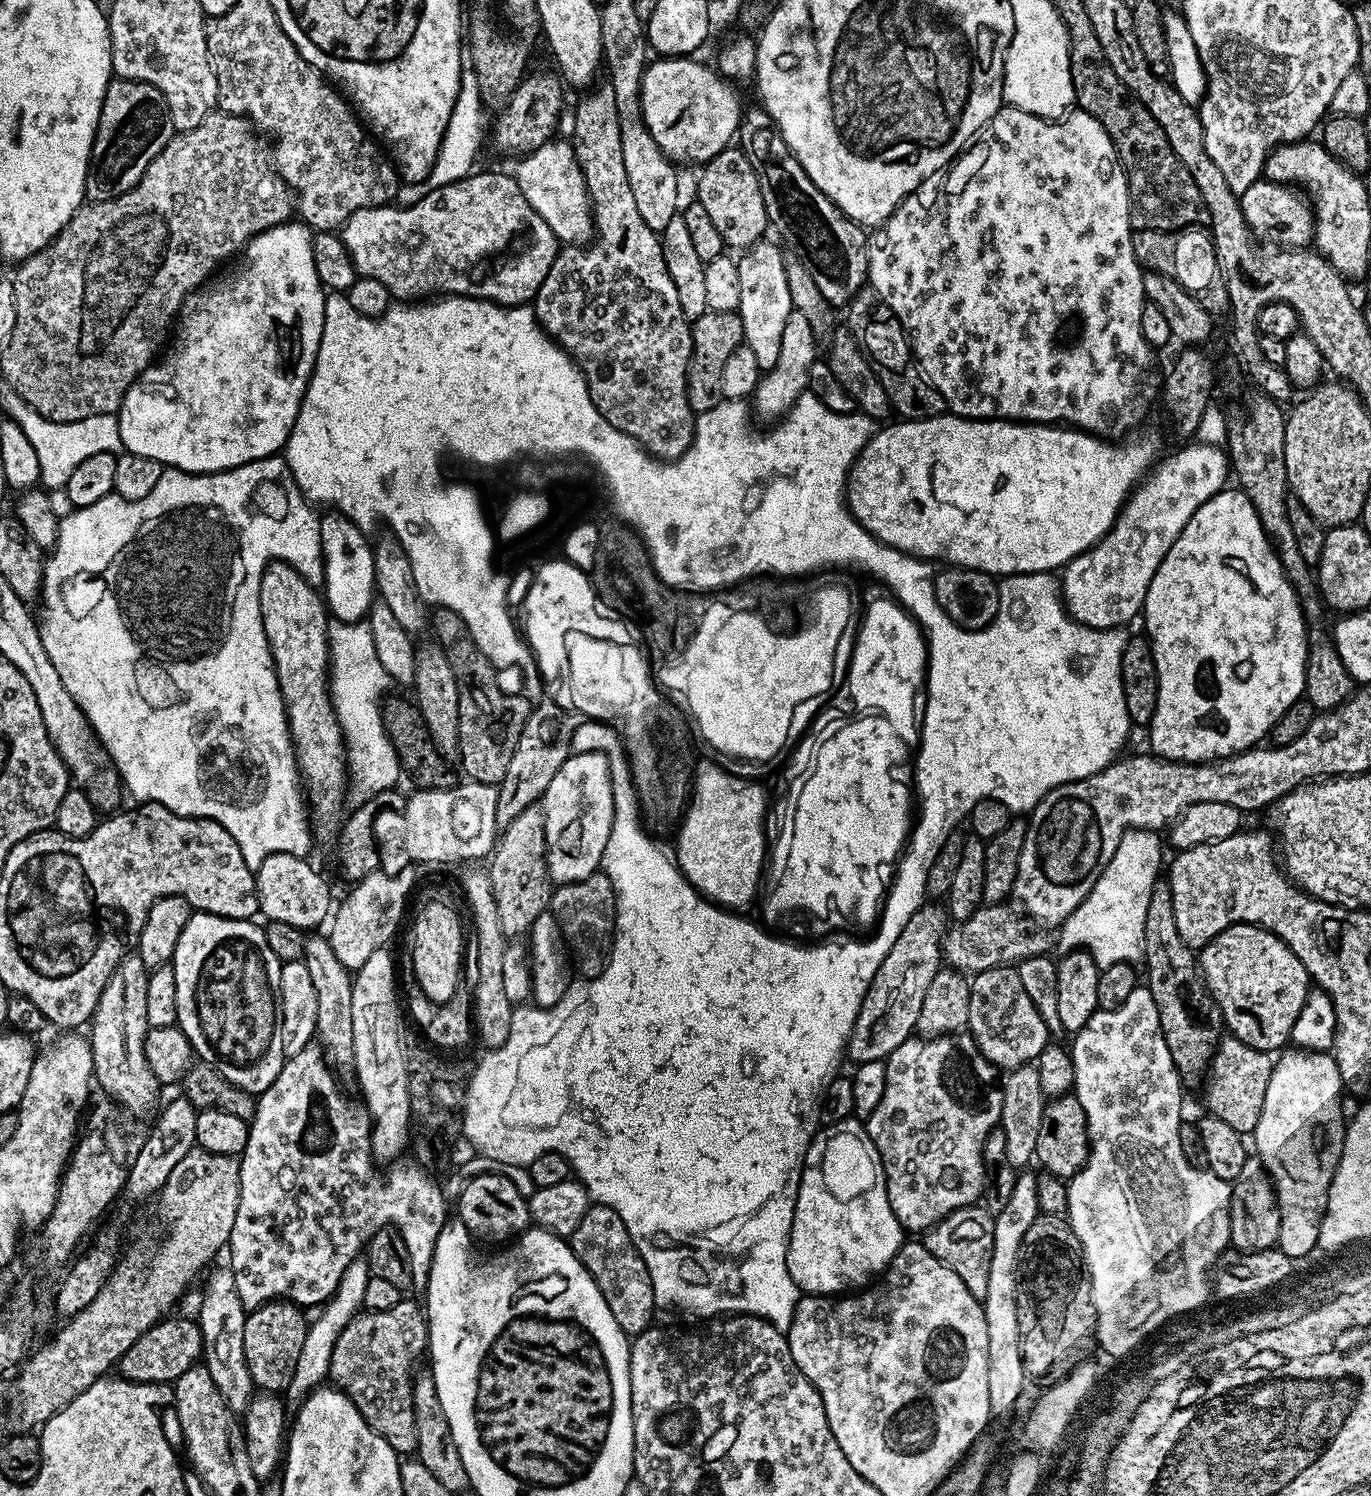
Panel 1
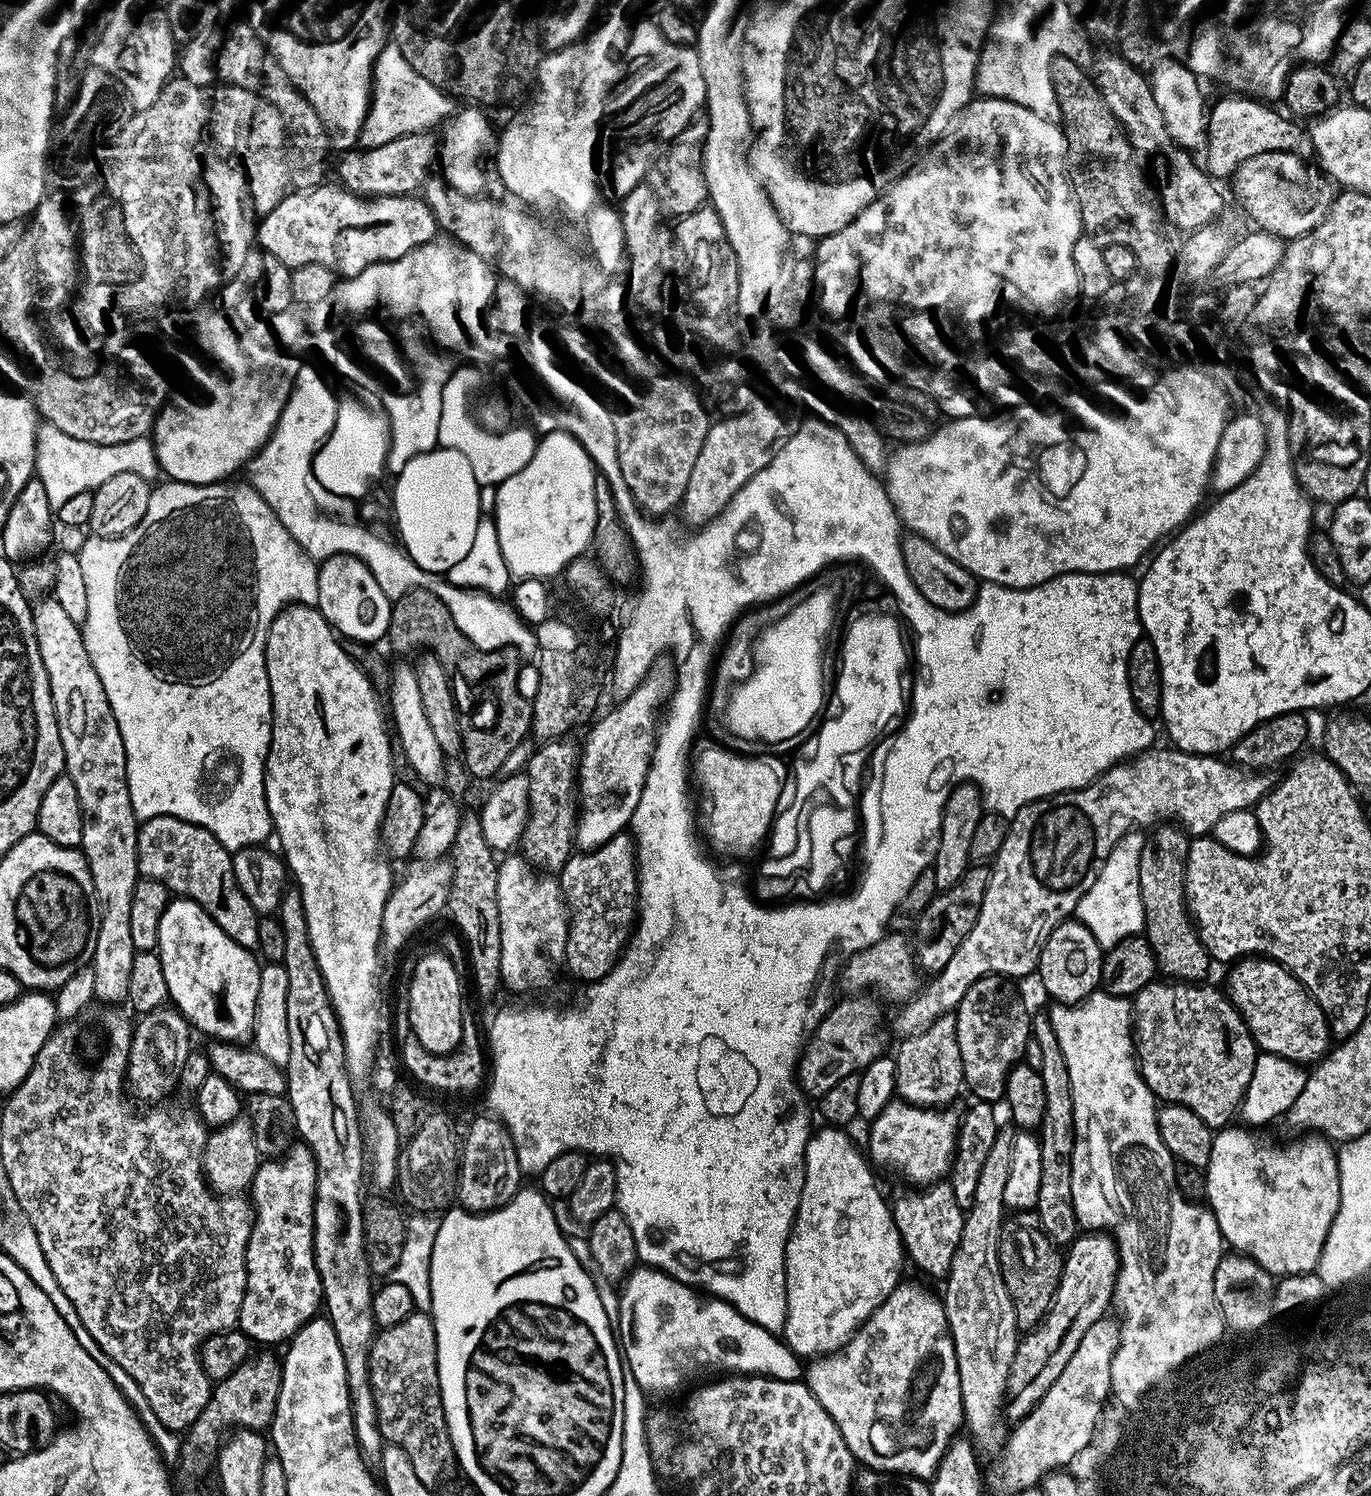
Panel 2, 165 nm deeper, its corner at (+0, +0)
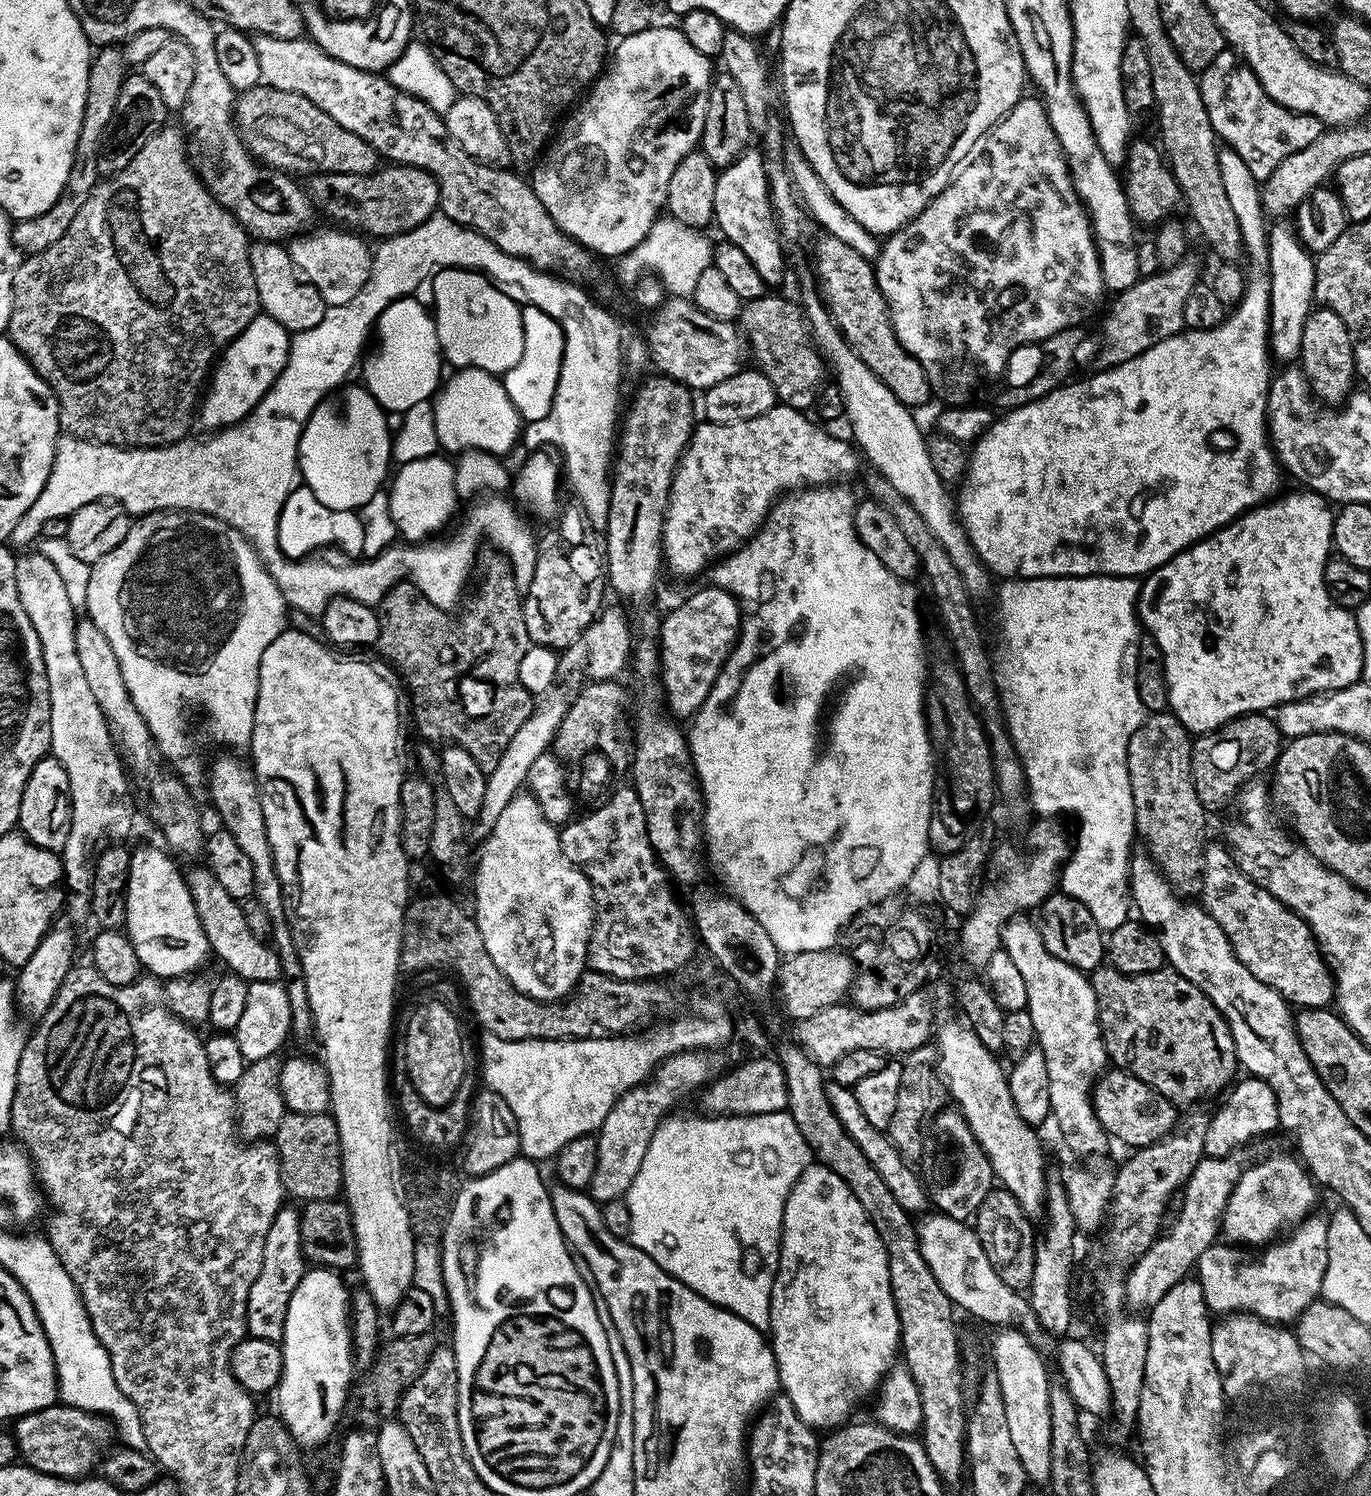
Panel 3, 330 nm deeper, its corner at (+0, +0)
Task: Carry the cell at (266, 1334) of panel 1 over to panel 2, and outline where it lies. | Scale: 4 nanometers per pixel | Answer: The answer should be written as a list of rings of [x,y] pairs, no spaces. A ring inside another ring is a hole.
[[[257,1351],[249,1356],[245,1364],[238,1366],[238,1370],[230,1374],[230,1378],[219,1381],[213,1387],[212,1399],[208,1401],[200,1417],[183,1433],[178,1472],[194,1475],[200,1480],[205,1475],[204,1467],[207,1464],[209,1467],[215,1461],[216,1453],[229,1433],[242,1428],[264,1430],[271,1425],[272,1419],[276,1417],[276,1403],[282,1386],[282,1364],[272,1352],[275,1351]]]

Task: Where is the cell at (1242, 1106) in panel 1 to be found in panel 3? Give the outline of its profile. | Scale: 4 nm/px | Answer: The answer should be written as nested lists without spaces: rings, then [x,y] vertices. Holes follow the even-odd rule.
[[[1101,966],[1091,973],[1090,979],[1094,998],[1098,1002],[1104,1049],[1117,1069],[1129,1072],[1177,1106],[1199,1105],[1196,1104],[1199,1100],[1215,1092],[1223,1093],[1233,1083],[1232,1075],[1238,1072],[1234,1038],[1223,1014],[1214,1006],[1214,1002],[1210,1002],[1210,998],[1206,998],[1206,994],[1202,994],[1202,990],[1198,990],[1198,986],[1194,986],[1194,982],[1182,978],[1182,974],[1170,966],[1137,976],[1127,976],[1117,968]]]

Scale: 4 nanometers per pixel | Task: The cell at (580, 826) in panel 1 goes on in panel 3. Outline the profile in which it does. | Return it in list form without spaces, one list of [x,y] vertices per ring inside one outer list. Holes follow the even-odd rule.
[[[707,587],[698,589],[689,600],[682,601],[668,617],[665,615],[660,621],[660,680],[664,686],[668,711],[676,718],[692,718],[700,711],[736,645],[736,637],[740,635],[740,601],[735,600],[725,588]]]

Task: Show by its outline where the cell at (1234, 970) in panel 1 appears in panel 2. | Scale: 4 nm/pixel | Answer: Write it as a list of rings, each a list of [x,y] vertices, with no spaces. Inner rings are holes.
[[[1241,958],[1231,965],[1228,972],[1226,995],[1240,1011],[1244,1025],[1250,1030],[1252,1039],[1261,1053],[1281,1056],[1284,1060],[1295,1060],[1301,1066],[1312,1066],[1324,1059],[1330,1051],[1334,1037],[1328,1029],[1328,1020],[1322,1014],[1318,1002],[1278,962],[1267,958]]]

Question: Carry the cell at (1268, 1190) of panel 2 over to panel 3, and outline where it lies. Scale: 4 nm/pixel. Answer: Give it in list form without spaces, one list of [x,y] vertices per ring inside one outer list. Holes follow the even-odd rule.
[[[1310,1214],[1283,1238],[1267,1245],[1261,1256],[1247,1256],[1244,1253],[1247,1251],[1224,1242],[1207,1248],[1198,1258],[1194,1276],[1202,1286],[1209,1313],[1246,1312],[1281,1326],[1295,1322],[1302,1310],[1321,1295],[1320,1287],[1328,1265],[1329,1217],[1316,1215]]]

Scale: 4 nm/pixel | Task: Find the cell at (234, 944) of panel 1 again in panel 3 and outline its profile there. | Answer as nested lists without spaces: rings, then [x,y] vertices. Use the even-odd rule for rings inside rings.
[[[140,848],[131,853],[124,893],[126,935],[141,965],[147,971],[149,968],[153,977],[186,976],[203,969],[200,967],[210,960],[208,935],[198,918],[185,873],[179,872],[173,857],[160,848]]]

